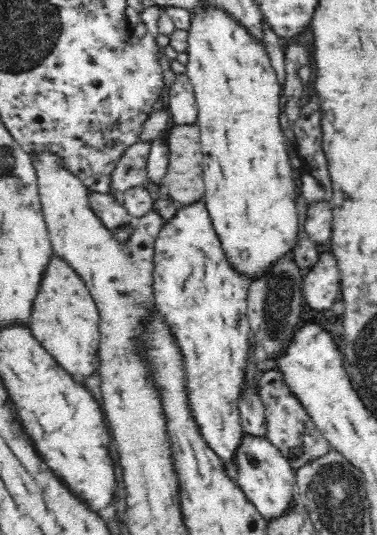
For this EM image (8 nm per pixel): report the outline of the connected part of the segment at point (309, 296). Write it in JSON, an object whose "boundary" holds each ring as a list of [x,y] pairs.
{"boundary":[[[328,253],[320,255],[319,262],[310,272],[304,274],[301,291],[305,305],[316,312],[330,310],[340,296],[336,260]]]}

